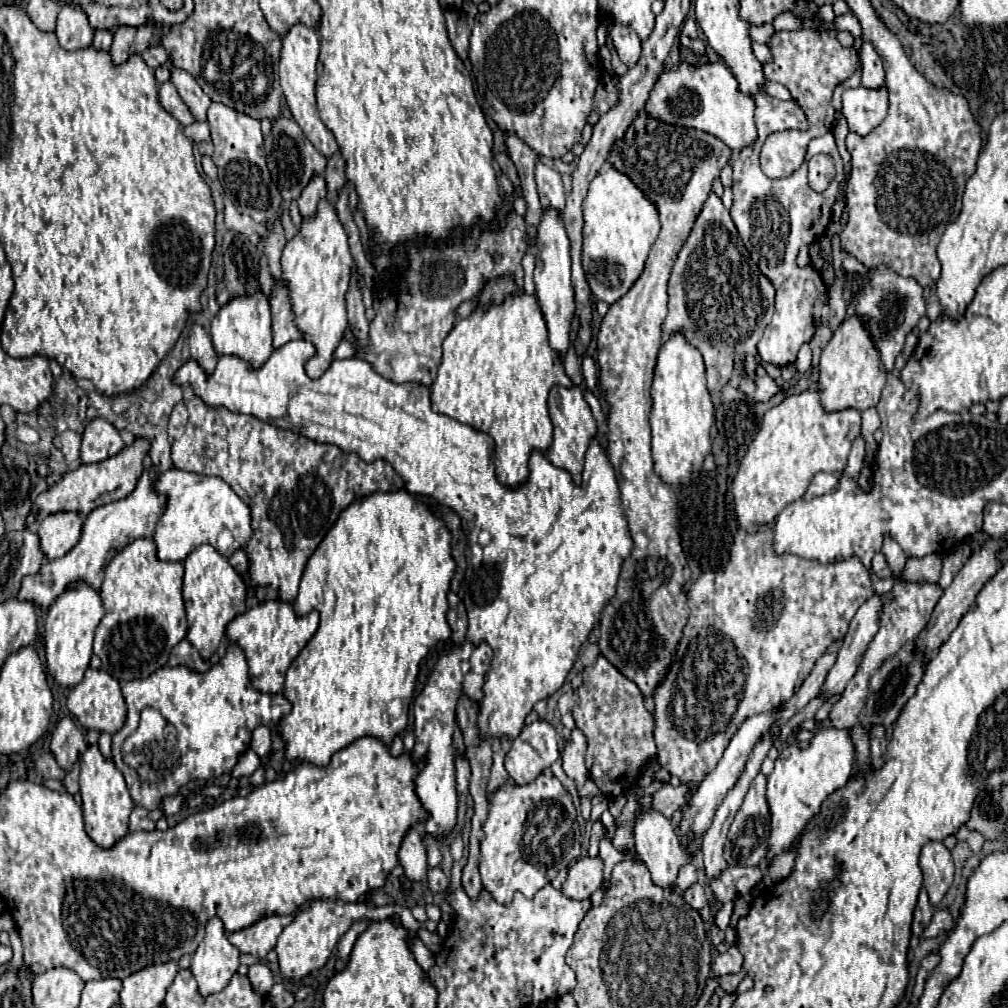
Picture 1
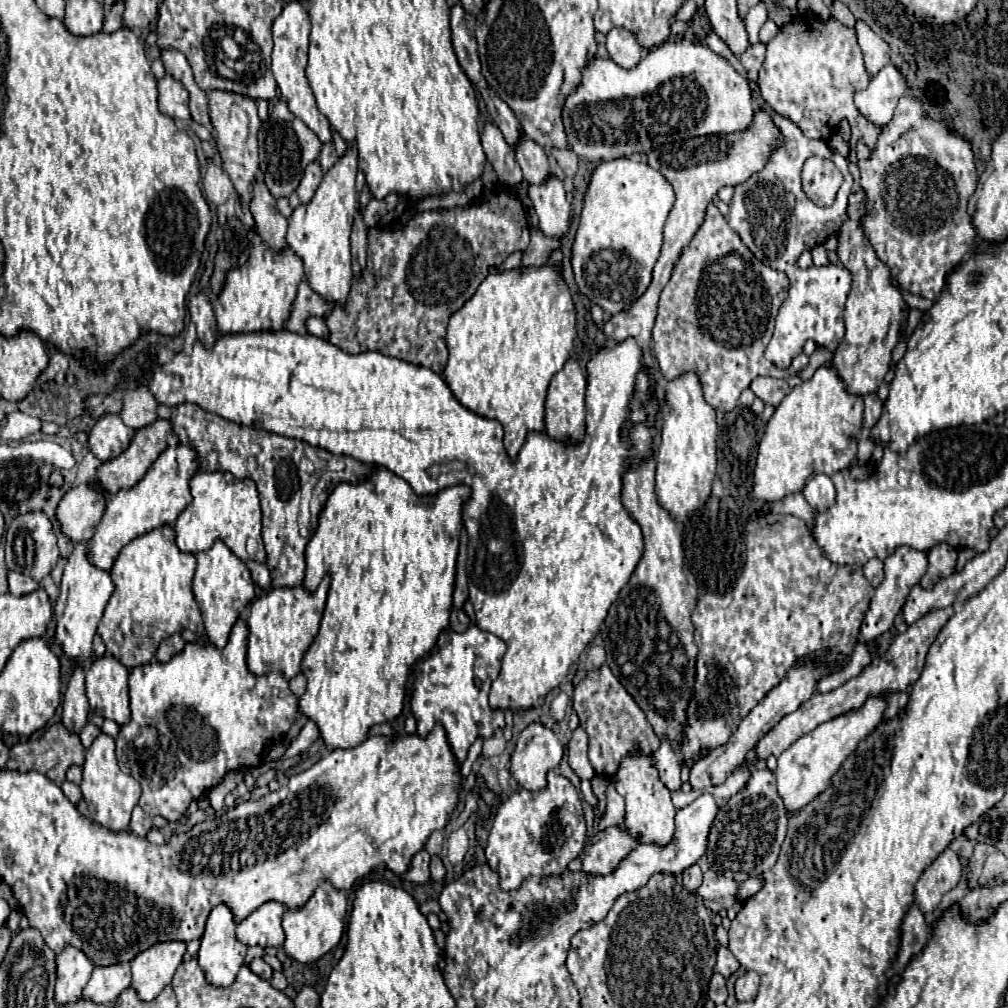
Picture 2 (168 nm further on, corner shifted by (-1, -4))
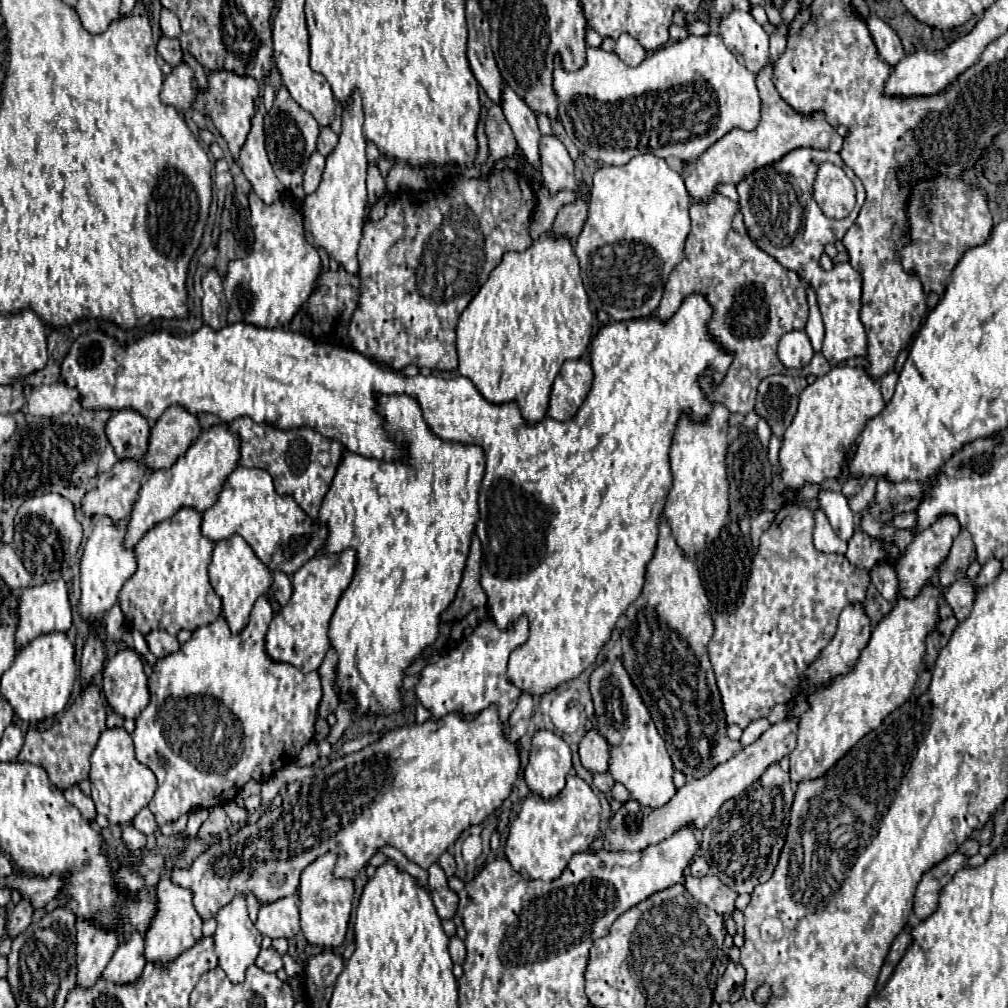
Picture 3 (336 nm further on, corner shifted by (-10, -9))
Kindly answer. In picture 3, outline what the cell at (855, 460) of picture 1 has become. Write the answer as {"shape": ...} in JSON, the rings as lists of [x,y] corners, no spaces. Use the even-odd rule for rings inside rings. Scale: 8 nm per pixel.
{"shape":[[[893,370],[893,372],[887,372],[885,376],[881,376],[881,392],[883,392],[883,398],[885,398],[885,402],[889,402],[891,400],[891,396],[893,396],[893,392],[895,392],[895,384],[897,384],[897,378],[899,378],[899,374]]]}

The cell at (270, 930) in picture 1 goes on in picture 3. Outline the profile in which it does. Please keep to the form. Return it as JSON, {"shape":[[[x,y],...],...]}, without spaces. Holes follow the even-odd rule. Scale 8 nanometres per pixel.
{"shape":[[[299,894],[285,896],[269,904],[261,904],[255,926],[261,934],[269,938],[293,938],[301,928]]]}

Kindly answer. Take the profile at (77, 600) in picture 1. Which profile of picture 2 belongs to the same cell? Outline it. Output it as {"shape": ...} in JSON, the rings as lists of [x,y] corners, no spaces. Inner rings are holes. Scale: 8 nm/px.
{"shape":[[[78,543],[74,545],[74,553],[70,555],[62,585],[60,585],[60,595],[54,605],[54,619],[56,619],[56,641],[64,649],[66,657],[70,657],[74,667],[82,667],[86,661],[92,657],[92,641],[98,629],[98,623],[102,619],[104,607],[114,591],[110,573],[100,571],[98,567],[90,565],[86,559],[86,547],[88,543]]]}

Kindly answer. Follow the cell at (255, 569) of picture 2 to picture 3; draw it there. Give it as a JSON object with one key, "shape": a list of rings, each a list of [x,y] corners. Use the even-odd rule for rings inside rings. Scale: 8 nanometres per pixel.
{"shape":[[[275,572],[273,574],[273,596],[279,602],[279,606],[285,606],[289,602],[291,592],[293,592],[293,588],[291,588],[289,576],[283,572]]]}

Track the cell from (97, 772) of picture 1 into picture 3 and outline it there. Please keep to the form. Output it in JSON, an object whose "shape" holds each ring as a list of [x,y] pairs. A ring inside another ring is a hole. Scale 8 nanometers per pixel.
{"shape":[[[105,728],[91,754],[91,798],[97,806],[97,814],[109,818],[111,824],[131,824],[135,814],[149,804],[155,794],[157,778],[135,756],[133,738],[125,728]]]}

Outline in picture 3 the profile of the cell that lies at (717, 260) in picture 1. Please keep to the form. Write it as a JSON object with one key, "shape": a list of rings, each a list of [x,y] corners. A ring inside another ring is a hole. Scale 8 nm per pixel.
{"shape":[[[713,194],[705,202],[691,202],[691,232],[685,242],[685,258],[681,264],[675,266],[665,284],[657,316],[661,320],[669,320],[681,306],[683,298],[693,292],[701,292],[707,296],[713,306],[713,320],[709,324],[711,334],[725,350],[735,352],[735,360],[729,366],[725,380],[717,388],[711,386],[709,372],[701,380],[701,388],[705,390],[709,400],[725,404],[731,412],[747,414],[755,406],[757,386],[763,378],[773,374],[823,376],[831,370],[831,366],[821,354],[815,354],[813,360],[799,370],[785,368],[777,360],[777,344],[781,336],[793,330],[805,330],[809,318],[805,286],[799,280],[797,272],[783,268],[749,236],[739,236],[731,228],[731,220],[737,210],[739,204],[721,194]]]}

